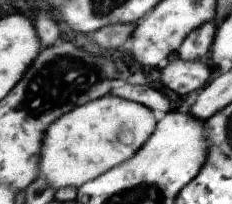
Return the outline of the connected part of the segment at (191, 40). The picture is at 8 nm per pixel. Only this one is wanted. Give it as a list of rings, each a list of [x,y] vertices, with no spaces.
[[[213,21],[205,22],[197,30],[190,32],[178,48],[178,57],[189,62],[204,60],[209,50],[211,50],[211,46],[213,46],[216,30]]]

